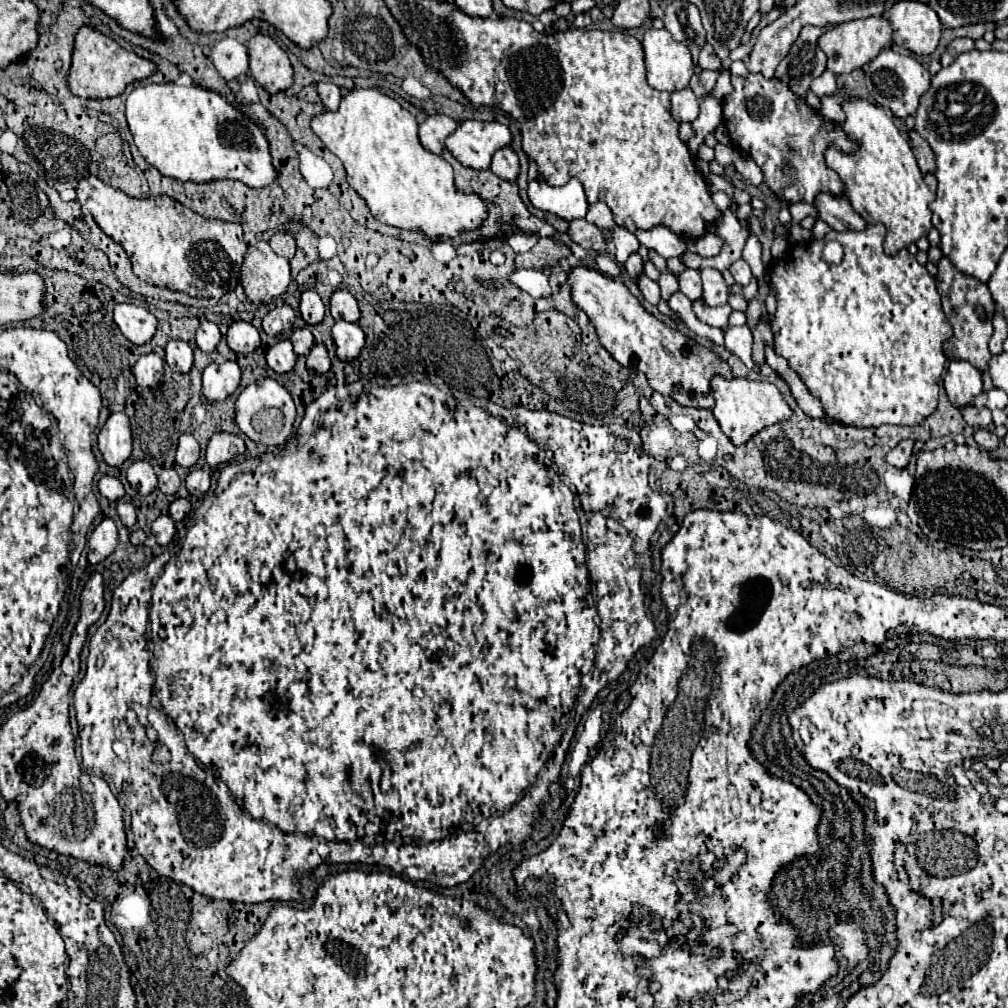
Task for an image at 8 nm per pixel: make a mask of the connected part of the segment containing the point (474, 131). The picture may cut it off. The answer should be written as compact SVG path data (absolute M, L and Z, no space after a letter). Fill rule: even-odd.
M463 121L445 141L453 157L471 169L489 169L491 157L497 149L503 149L511 143L511 131L507 125L497 121Z

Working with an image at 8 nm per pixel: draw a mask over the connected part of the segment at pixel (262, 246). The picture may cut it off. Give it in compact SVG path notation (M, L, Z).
M267 241L251 243L241 265L241 285L255 305L281 297L291 283L289 261L279 257Z

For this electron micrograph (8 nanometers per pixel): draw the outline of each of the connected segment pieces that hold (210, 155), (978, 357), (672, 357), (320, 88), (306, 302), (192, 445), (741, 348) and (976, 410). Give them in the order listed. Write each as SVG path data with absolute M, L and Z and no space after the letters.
M177 83L137 87L127 97L127 123L139 153L161 175L167 175L179 181L193 181L193 183L209 183L215 179L235 179L253 189L267 187L277 177L277 169L273 167L269 143L263 129L257 127L247 115L237 111L231 103L225 101L225 97L221 97L215 91L207 91L197 85L183 87Z
M943 257L937 265L937 291L941 295L941 305L947 321L951 323L953 335L945 341L943 351L947 359L955 361L969 361L975 369L987 371L989 367L989 339L993 335L993 313L995 313L995 301L987 289L987 285L981 285L979 281L973 281L973 277L961 277L957 269L953 269L953 263Z
M573 267L567 275L567 283L571 287L571 301L587 313L601 345L613 355L617 363L627 369L645 373L649 385L657 393L671 397L677 405L713 409L715 403L709 383L713 375L727 379L733 377L727 361L723 361L711 349L697 345L693 339L657 321L639 305L639 301L623 283L613 281L595 269Z
M317 83L317 93L319 93L323 105L329 111L337 111L339 101L341 101L341 89L337 85L333 85L333 83Z
M309 289L309 291L305 291L301 295L301 307L299 307L299 311L301 311L301 317L303 317L303 321L307 325L317 325L317 323L323 321L325 307L323 307L321 297L313 289Z
M189 433L181 435L177 445L177 463L181 467L193 467L197 461L199 461L199 443Z
M747 325L743 327L727 327L725 331L725 347L737 355L749 369L755 367L751 361L751 347L753 347L753 333Z
M967 405L963 409L963 419L973 427L973 429L985 429L989 427L991 421L991 411L987 407L975 407L975 405Z

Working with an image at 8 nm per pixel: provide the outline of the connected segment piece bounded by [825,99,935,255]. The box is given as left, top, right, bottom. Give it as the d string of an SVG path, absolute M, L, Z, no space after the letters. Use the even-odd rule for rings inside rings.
M849 99L843 103L843 111L847 113L847 119L841 127L849 137L857 139L861 147L853 155L845 155L829 147L825 161L845 183L845 199L853 205L853 209L857 209L867 223L883 223L887 227L885 253L897 255L899 249L905 249L909 243L915 243L929 233L931 211L927 205L935 199L935 193L925 185L923 173L917 167L917 159L907 139L883 107L865 99Z

